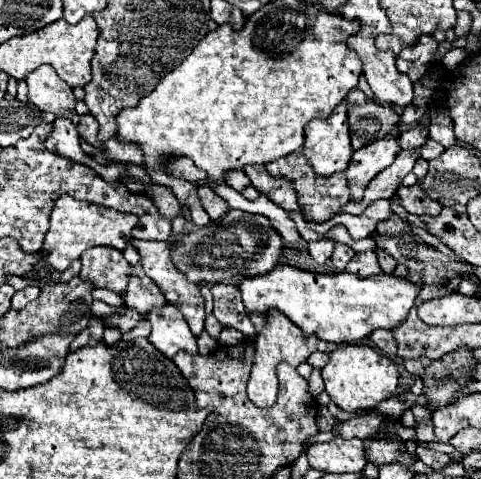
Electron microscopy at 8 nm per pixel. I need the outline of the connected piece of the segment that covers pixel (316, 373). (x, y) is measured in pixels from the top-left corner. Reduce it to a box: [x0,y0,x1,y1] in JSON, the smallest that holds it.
[308,369,324,397]

